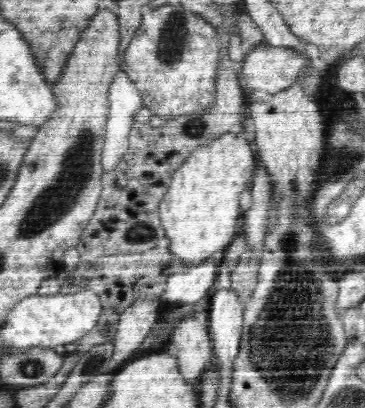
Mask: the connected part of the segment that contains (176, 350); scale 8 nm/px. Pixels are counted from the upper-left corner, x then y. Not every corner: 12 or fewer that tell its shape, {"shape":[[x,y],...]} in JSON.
{"shape":[[181,318],[165,346],[188,381],[212,360],[209,327]]}

